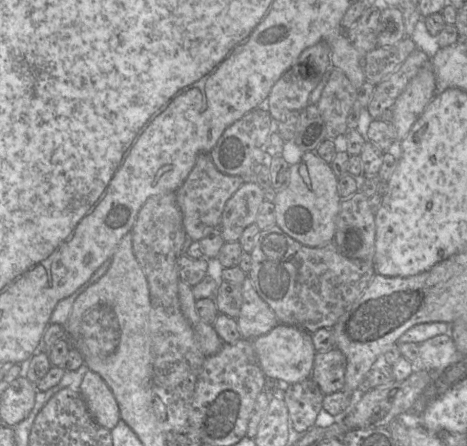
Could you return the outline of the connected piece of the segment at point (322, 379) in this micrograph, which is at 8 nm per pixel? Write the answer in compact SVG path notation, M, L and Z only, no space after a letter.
M338 348L316 352L311 377L323 394L330 395L345 389L346 367L346 357Z

